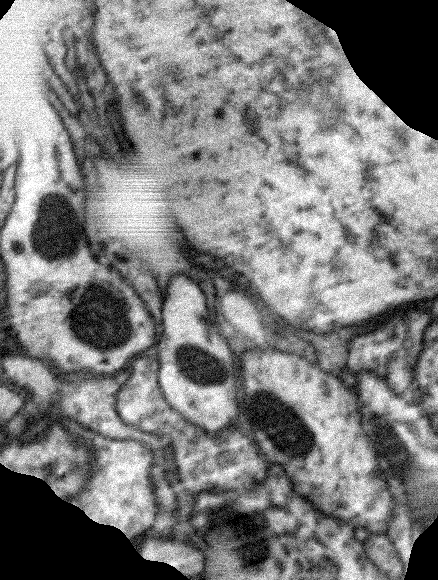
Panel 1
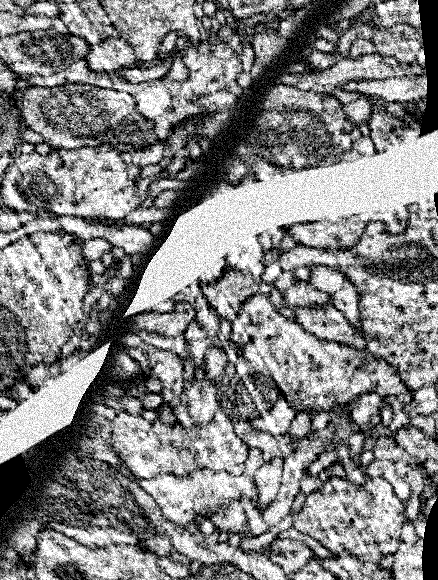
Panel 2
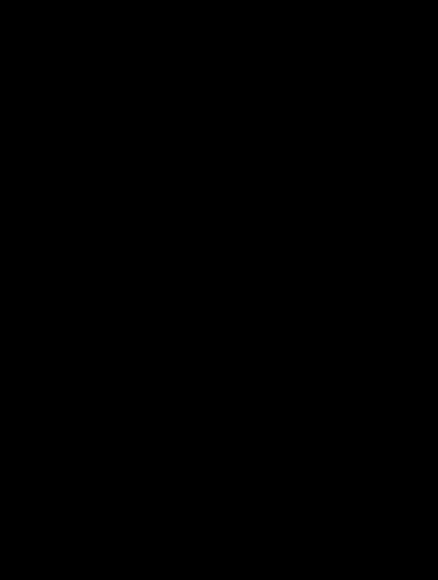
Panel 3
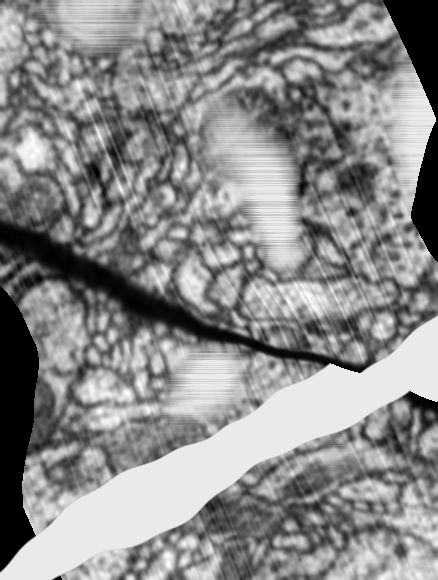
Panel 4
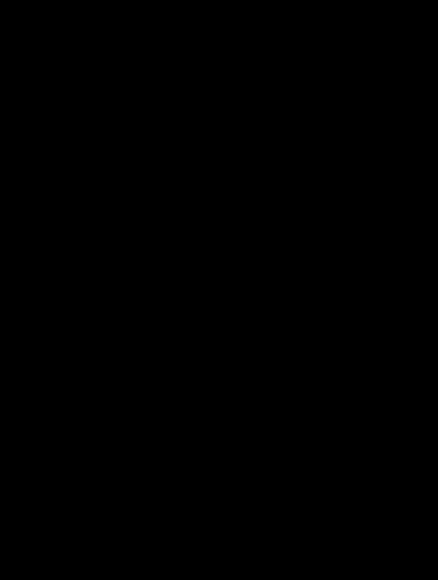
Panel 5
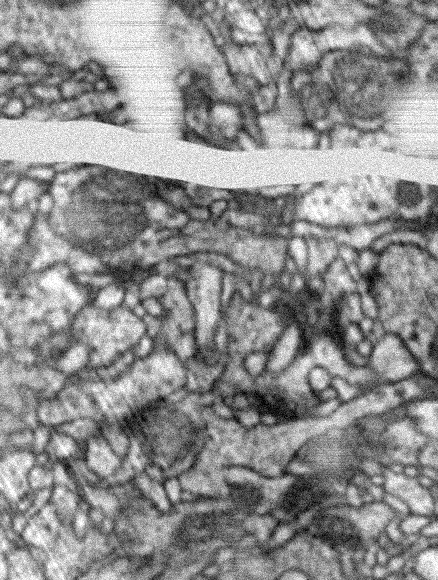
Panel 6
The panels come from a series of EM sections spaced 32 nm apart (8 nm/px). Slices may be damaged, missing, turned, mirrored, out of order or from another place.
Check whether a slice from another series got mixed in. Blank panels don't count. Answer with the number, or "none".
1

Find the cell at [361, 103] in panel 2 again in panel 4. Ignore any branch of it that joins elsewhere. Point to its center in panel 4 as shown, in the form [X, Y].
[304, 71]

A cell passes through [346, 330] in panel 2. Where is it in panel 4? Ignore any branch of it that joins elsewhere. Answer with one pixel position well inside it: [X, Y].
[318, 270]

